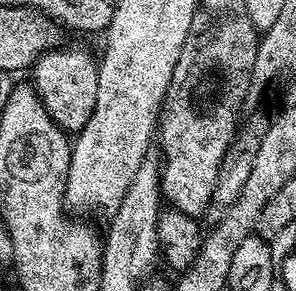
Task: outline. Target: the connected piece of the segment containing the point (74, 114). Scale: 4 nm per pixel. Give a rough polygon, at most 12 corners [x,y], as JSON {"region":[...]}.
{"region":[[50,49],[34,88],[61,129],[94,115],[100,66],[86,50]]}

